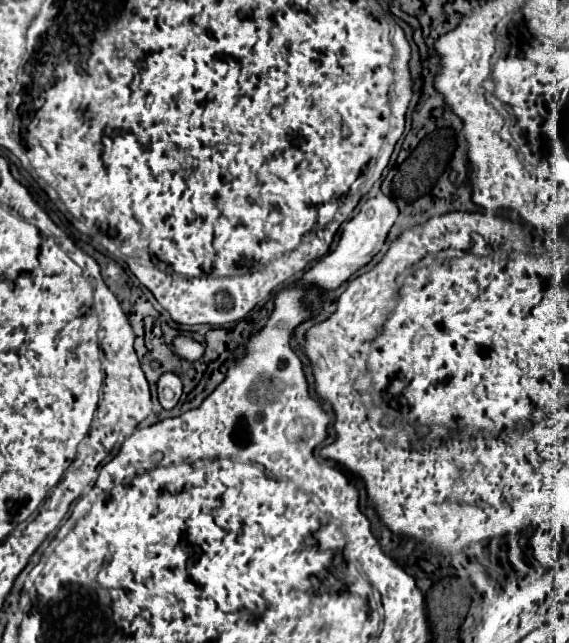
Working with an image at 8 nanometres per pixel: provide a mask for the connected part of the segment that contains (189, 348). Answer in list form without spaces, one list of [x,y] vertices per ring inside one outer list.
[[[176,335],[172,339],[172,349],[178,357],[182,357],[186,361],[198,361],[204,355],[204,345],[186,335]]]

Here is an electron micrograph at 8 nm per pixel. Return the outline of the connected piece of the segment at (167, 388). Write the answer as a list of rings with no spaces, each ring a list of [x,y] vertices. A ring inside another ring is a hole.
[[[164,373],[158,379],[158,401],[164,409],[172,409],[182,395],[182,381],[174,373]]]

